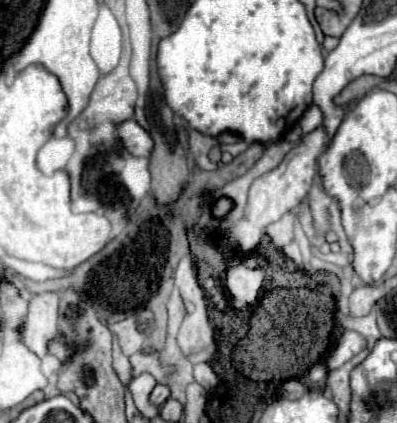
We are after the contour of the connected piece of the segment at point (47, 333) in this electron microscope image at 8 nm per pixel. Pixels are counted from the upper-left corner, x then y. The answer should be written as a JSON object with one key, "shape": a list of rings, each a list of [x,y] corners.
{"shape":[[[42,293],[34,295],[30,301],[28,319],[24,325],[24,343],[30,351],[38,357],[48,353],[48,343],[56,339],[58,323],[58,295],[56,293]]]}

